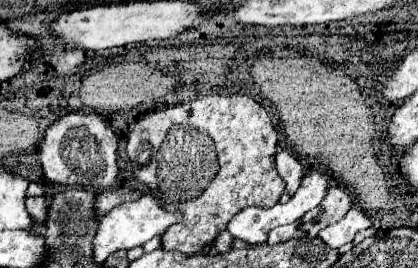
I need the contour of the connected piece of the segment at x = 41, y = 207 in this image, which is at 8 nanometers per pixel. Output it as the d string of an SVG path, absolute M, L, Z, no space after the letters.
M26 197L26 209L34 219L34 225L44 223L46 219L46 197Z

